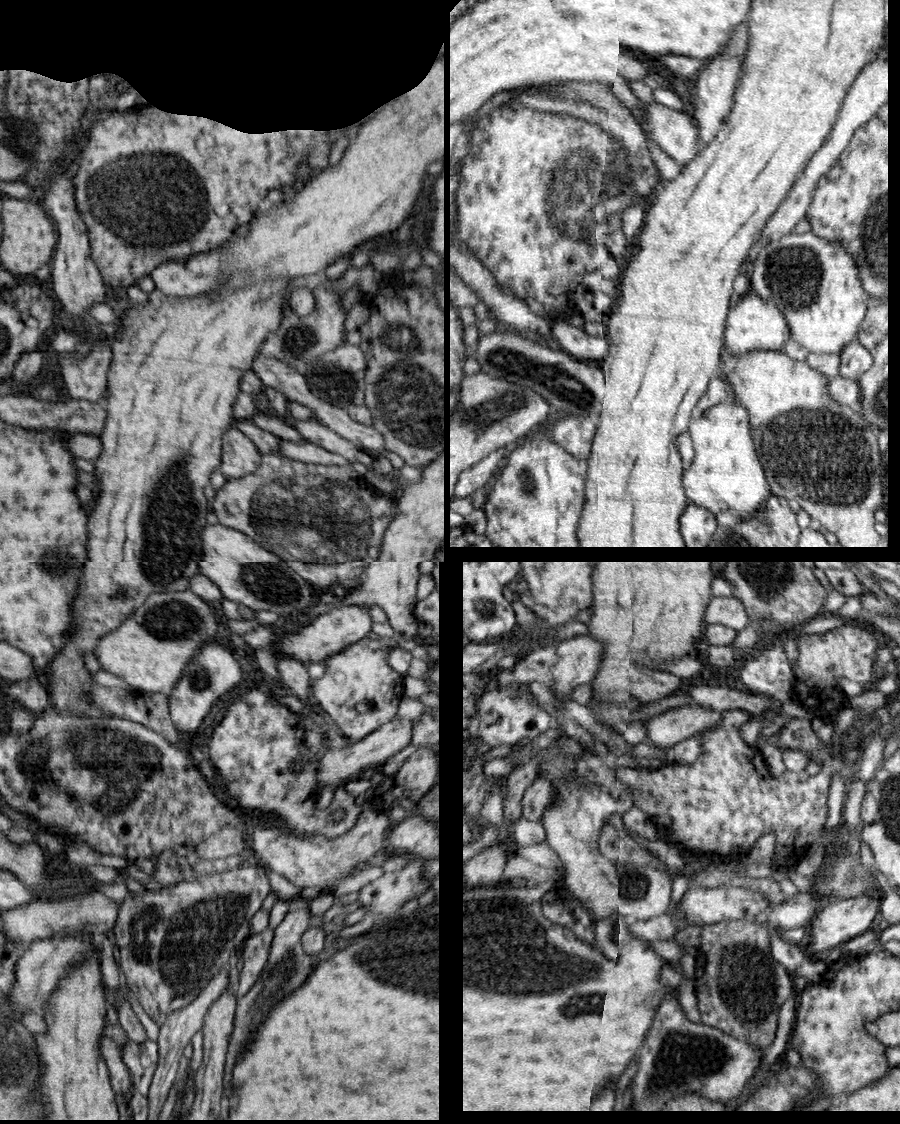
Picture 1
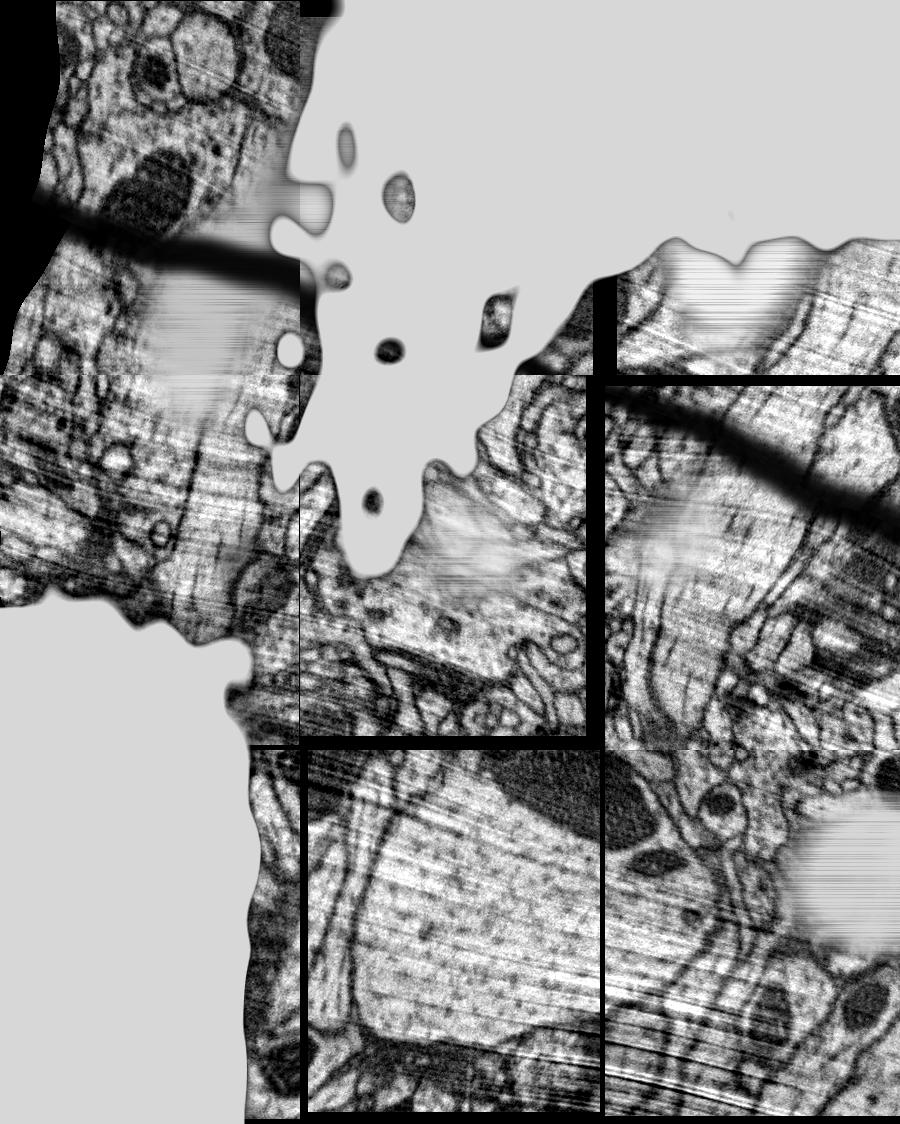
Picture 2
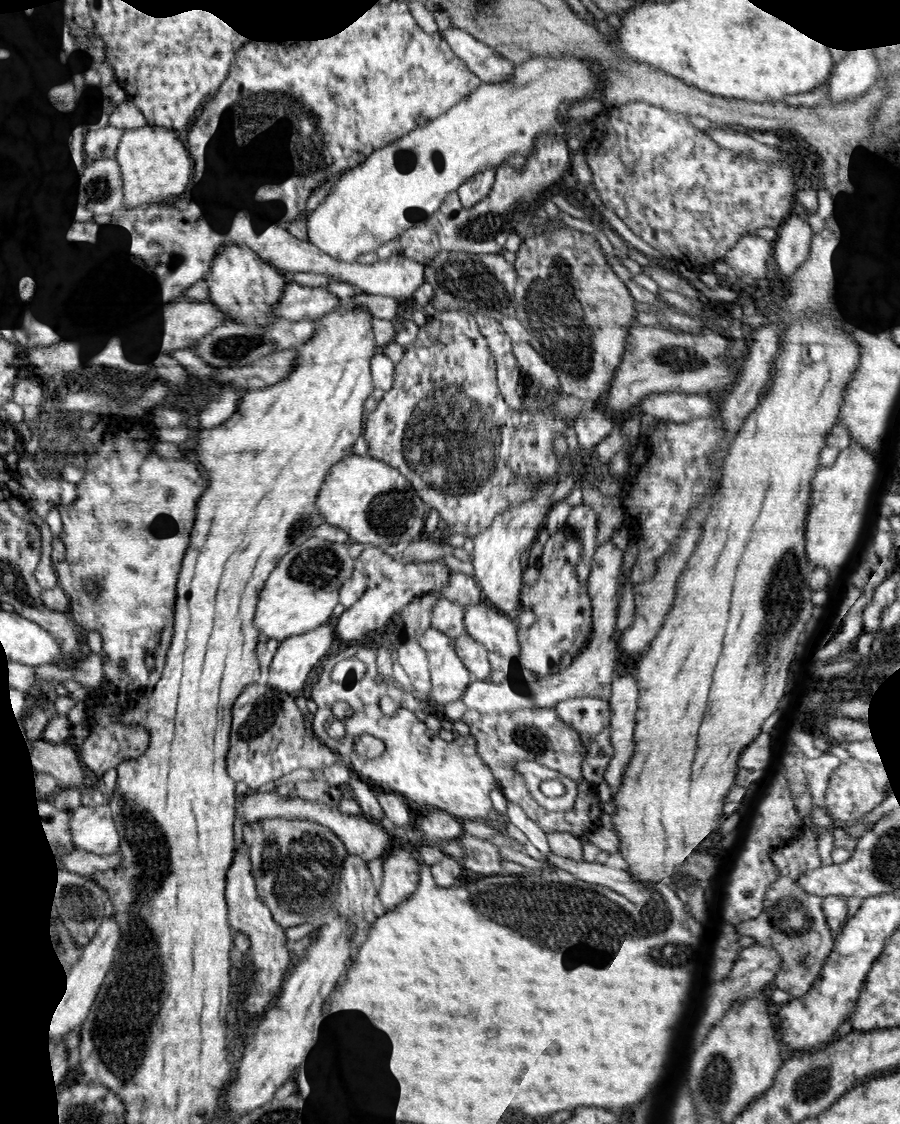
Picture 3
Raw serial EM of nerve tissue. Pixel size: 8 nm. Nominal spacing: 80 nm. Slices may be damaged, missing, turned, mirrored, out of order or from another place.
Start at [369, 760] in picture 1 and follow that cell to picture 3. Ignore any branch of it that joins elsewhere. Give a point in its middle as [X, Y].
[590, 674]

